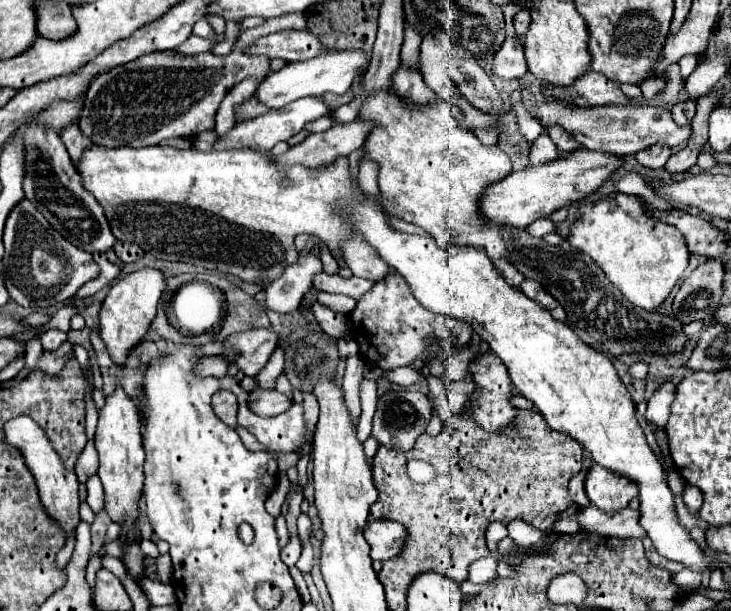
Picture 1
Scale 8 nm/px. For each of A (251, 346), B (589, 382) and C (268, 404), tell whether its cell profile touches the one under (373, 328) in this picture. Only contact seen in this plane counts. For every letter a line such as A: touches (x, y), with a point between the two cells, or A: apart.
A: apart
B: touches (429, 309)
C: apart

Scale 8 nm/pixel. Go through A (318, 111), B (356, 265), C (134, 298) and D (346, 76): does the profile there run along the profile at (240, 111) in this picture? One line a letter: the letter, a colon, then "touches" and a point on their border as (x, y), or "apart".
A: touches (253, 118)
B: apart
C: apart
D: touches (262, 101)

